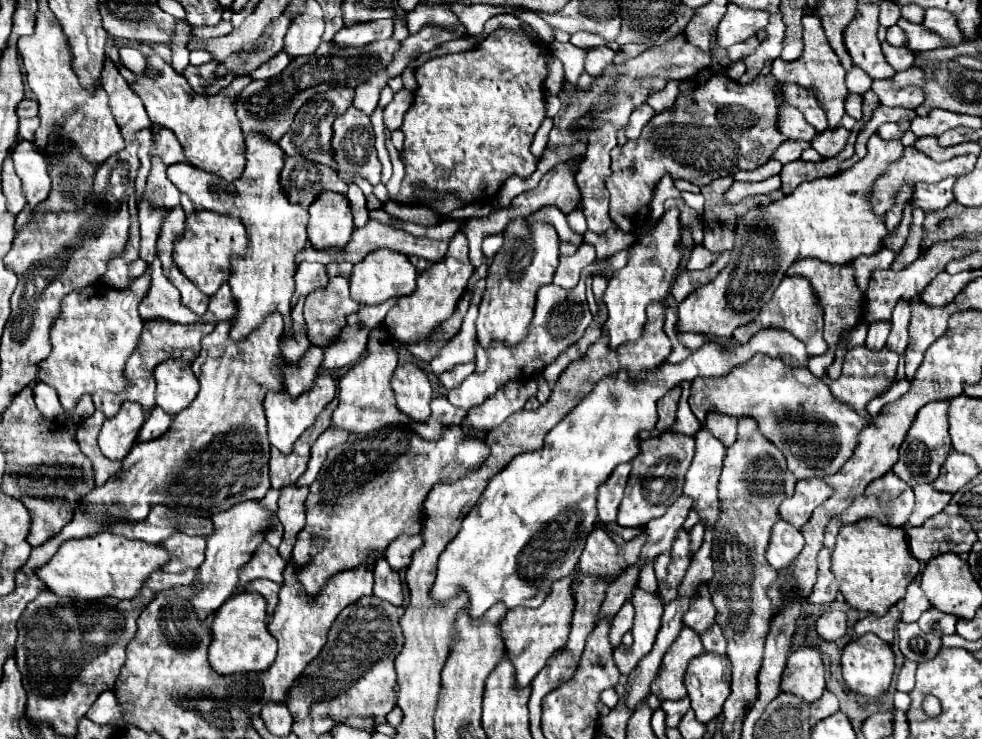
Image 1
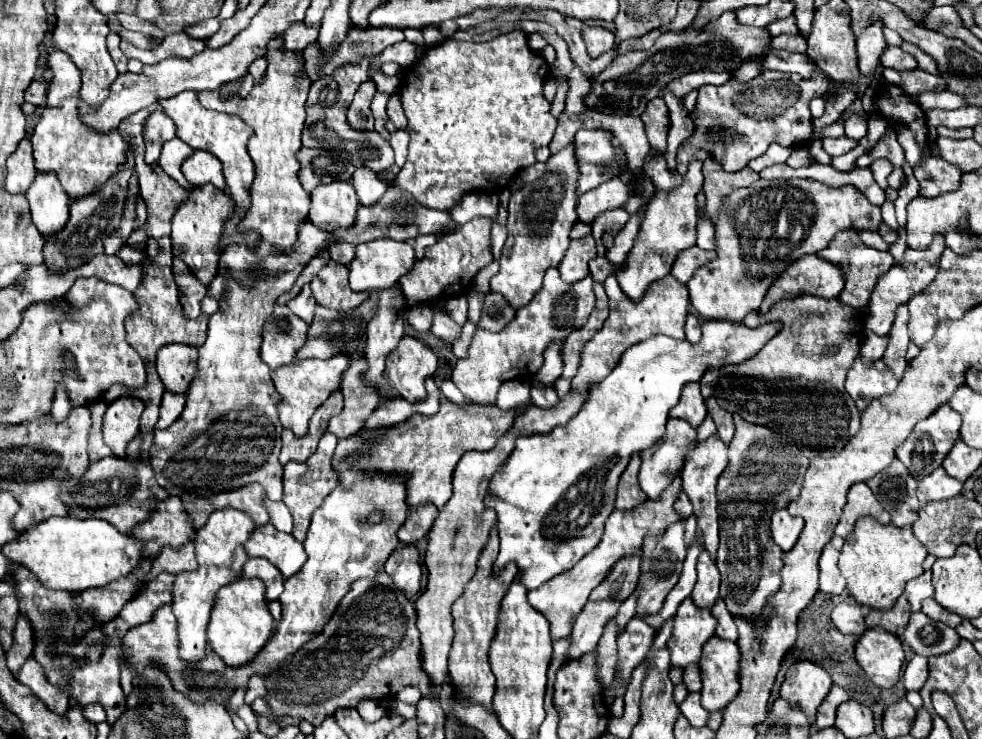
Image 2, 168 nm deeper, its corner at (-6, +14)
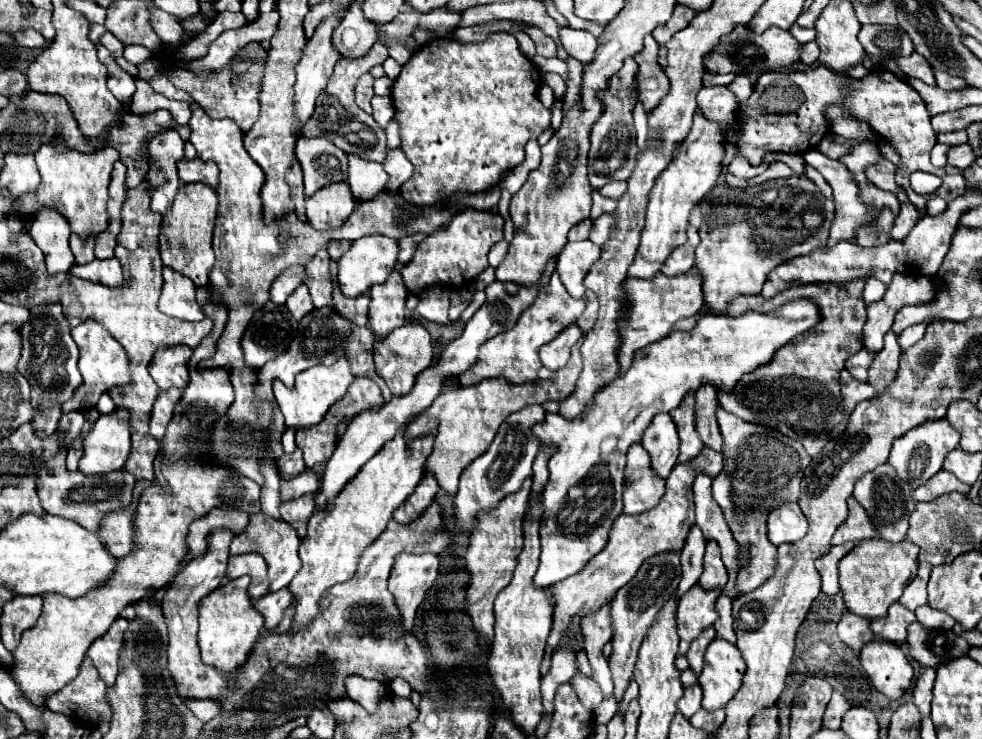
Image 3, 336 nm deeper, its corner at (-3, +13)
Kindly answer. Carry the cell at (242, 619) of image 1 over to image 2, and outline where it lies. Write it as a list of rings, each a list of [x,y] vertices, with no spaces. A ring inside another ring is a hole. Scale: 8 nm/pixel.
[[[238,578],[216,594],[208,622],[208,644],[228,666],[242,666],[264,648],[264,644],[272,636],[272,626],[274,620],[268,614],[264,582],[260,582],[258,578]]]

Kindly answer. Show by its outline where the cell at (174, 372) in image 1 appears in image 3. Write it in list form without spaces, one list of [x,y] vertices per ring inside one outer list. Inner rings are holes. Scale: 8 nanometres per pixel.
[[[171,345],[171,347],[161,347],[157,355],[153,355],[149,363],[149,373],[159,385],[159,389],[169,389],[169,387],[179,387],[183,389],[189,381],[187,365],[191,359],[191,347],[187,345]]]

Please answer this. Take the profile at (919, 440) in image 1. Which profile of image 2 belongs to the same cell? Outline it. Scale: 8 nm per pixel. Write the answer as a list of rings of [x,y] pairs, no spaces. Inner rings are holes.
[[[948,404],[940,406],[940,410],[936,410],[930,418],[920,420],[920,422],[914,426],[912,434],[910,434],[902,444],[896,446],[896,458],[908,468],[908,472],[910,472],[916,480],[920,480],[920,478],[932,474],[938,466],[942,466],[946,454],[950,452],[950,448],[954,446],[954,442],[960,438],[960,436],[958,436],[958,434],[960,434],[960,422],[962,422],[960,414],[956,414]]]

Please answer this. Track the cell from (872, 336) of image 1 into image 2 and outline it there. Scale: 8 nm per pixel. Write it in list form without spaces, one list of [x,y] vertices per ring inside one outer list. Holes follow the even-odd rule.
[[[868,334],[864,338],[862,350],[860,350],[862,362],[872,364],[872,362],[880,360],[882,354],[884,354],[884,350],[886,350],[886,344],[888,344],[888,338],[882,338],[882,336],[876,336],[876,334]]]

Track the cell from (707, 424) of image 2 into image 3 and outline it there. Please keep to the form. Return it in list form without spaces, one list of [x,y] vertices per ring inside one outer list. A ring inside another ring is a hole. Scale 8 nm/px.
[[[703,447],[697,459],[691,459],[689,463],[677,463],[671,475],[667,477],[665,495],[661,497],[657,507],[643,511],[639,515],[625,515],[625,513],[619,515],[613,521],[605,549],[585,565],[585,571],[579,571],[577,575],[547,587],[553,601],[553,627],[547,639],[549,647],[555,649],[565,635],[579,629],[579,619],[583,617],[583,613],[585,611],[591,613],[599,609],[603,603],[607,603],[637,573],[637,569],[647,557],[661,551],[683,549],[683,543],[689,531],[687,525],[693,523],[693,511],[691,511],[693,509],[693,501],[691,501],[693,479],[697,473],[707,473],[715,477],[721,471],[721,465],[723,465],[723,455],[709,447]]]

